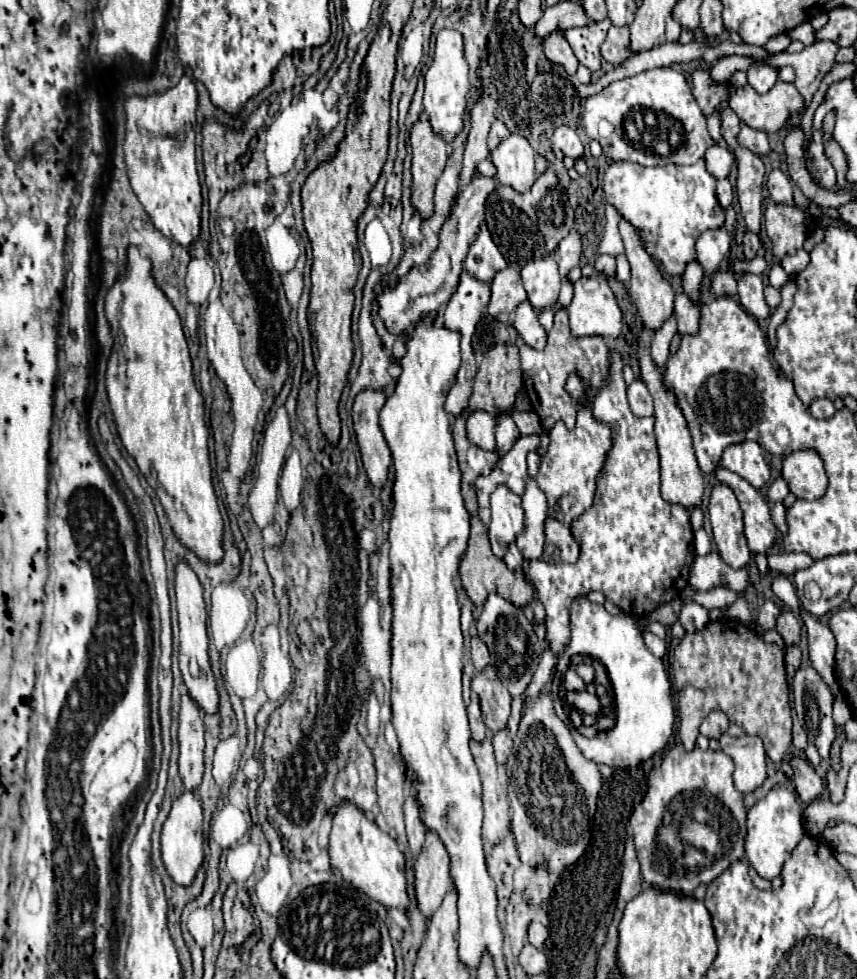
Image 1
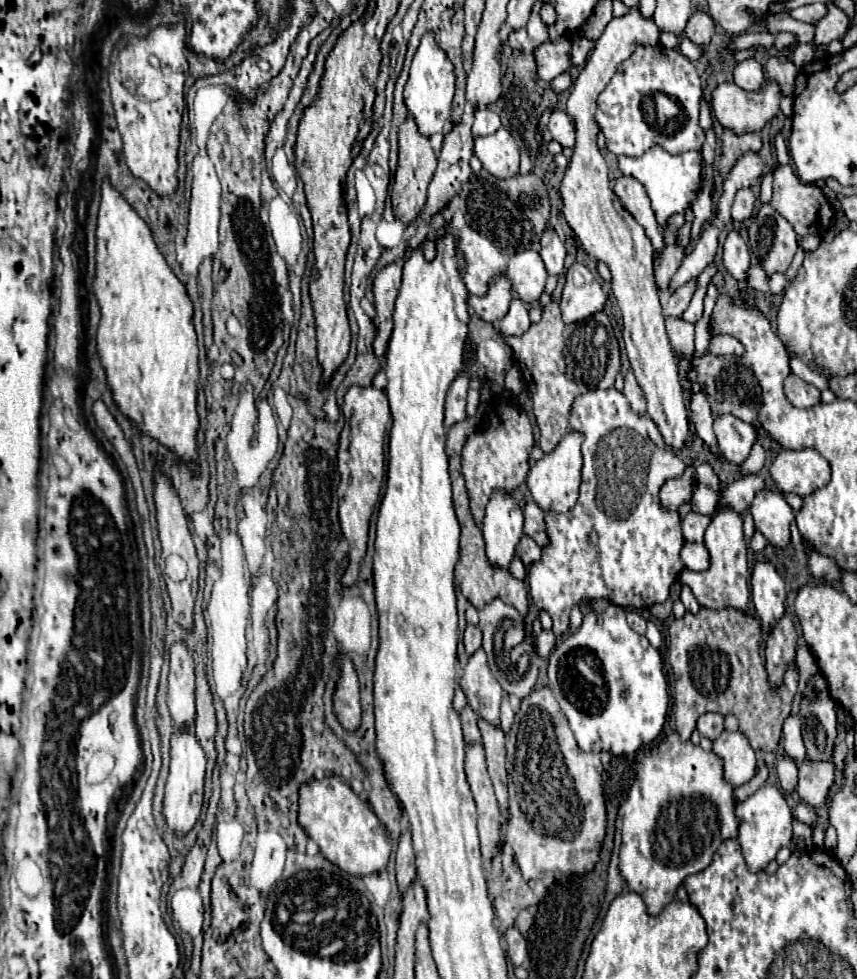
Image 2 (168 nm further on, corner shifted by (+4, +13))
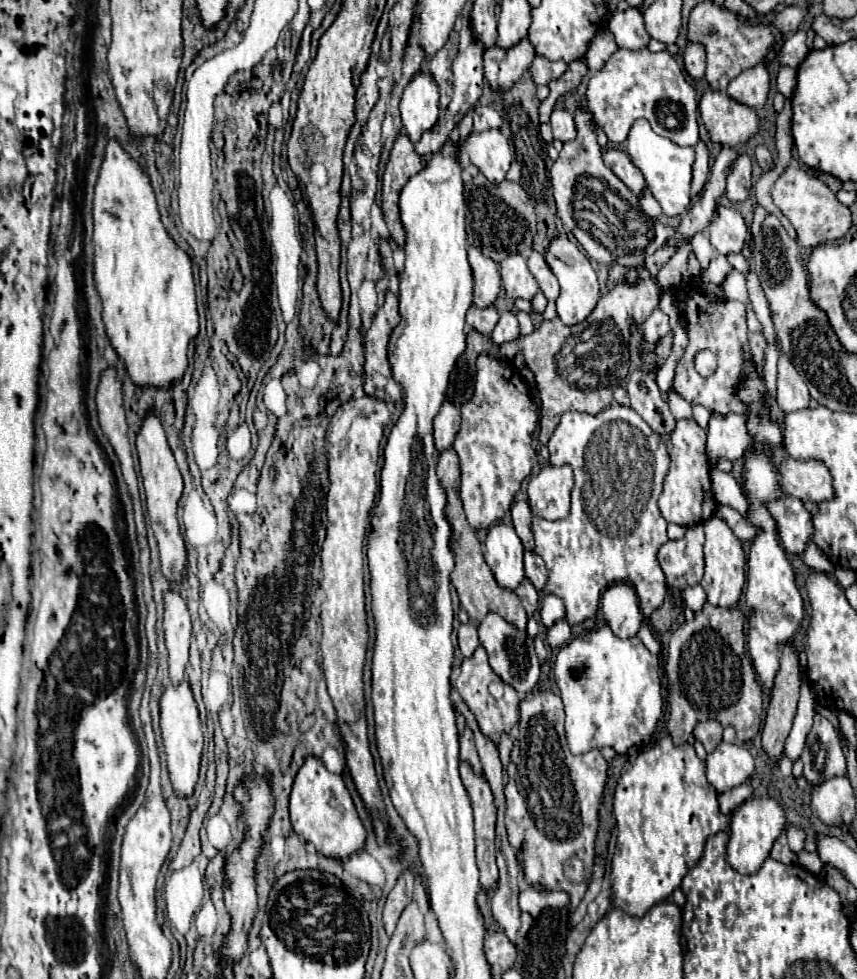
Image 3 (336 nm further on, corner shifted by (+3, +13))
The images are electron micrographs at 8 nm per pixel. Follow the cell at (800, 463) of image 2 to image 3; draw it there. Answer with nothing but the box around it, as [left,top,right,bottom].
[779,457,833,503]

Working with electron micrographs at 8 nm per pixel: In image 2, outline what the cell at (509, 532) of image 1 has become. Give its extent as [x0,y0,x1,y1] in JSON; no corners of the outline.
[482,491,524,569]

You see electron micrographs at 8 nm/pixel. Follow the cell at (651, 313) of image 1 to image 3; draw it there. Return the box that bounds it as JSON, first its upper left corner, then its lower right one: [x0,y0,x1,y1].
[603,149,645,197]

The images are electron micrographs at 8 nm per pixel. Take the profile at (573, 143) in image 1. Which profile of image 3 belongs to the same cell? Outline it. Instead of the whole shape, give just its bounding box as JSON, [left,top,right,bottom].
[551,109,577,143]

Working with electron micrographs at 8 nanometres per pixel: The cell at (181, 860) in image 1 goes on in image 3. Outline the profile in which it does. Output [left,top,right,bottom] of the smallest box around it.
[161,683,203,797]

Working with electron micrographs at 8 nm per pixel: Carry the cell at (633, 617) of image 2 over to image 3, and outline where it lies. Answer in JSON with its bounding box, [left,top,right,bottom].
[603,585,643,637]

